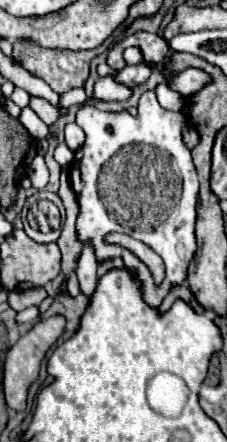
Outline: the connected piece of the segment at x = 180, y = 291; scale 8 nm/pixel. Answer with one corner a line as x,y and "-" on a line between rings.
182,283
182,285
172,285
172,287
170,287
170,293
164,297
164,301
162,301
162,305
160,305
160,307
162,307
160,311
168,311
176,299
184,299
184,301
188,301
198,313
206,313
206,309
196,301
196,297
192,295
192,291
190,291
190,287
188,287
186,283

